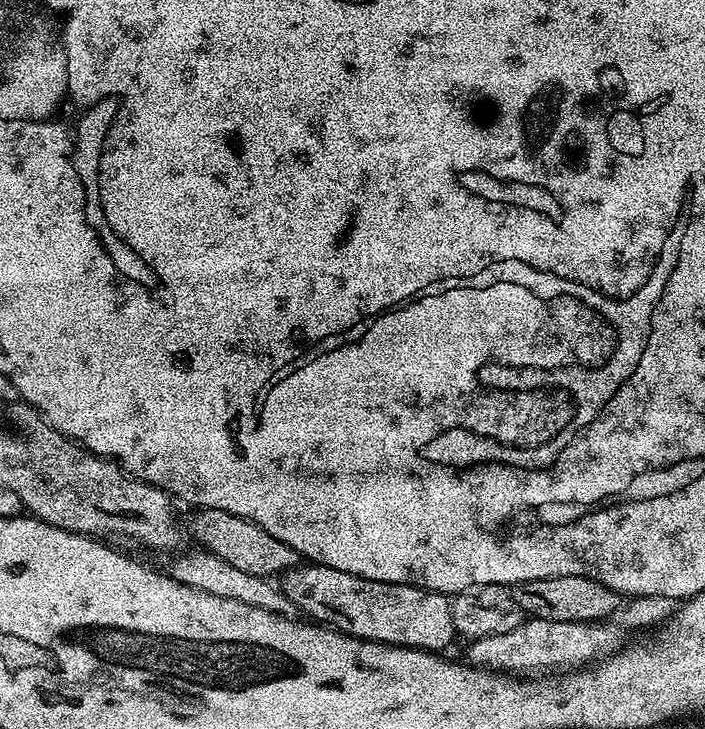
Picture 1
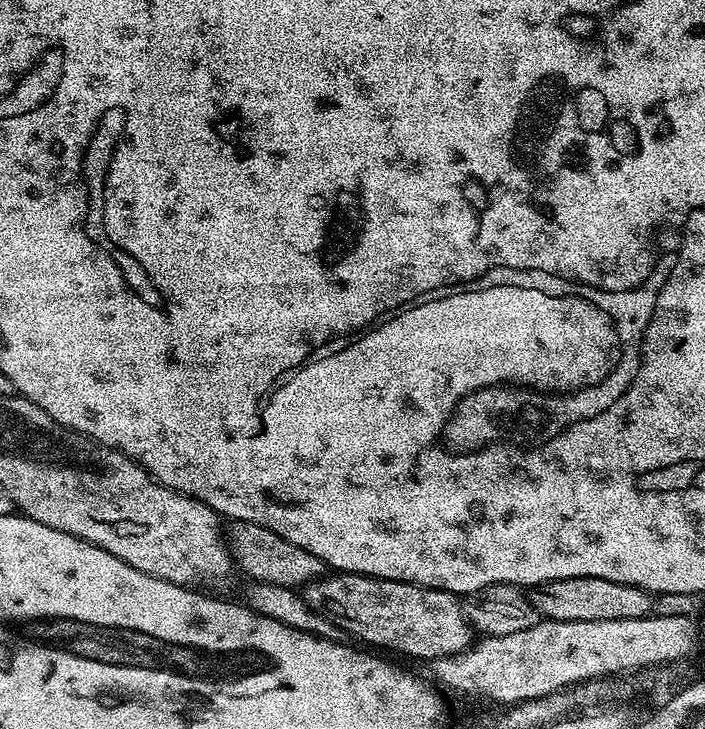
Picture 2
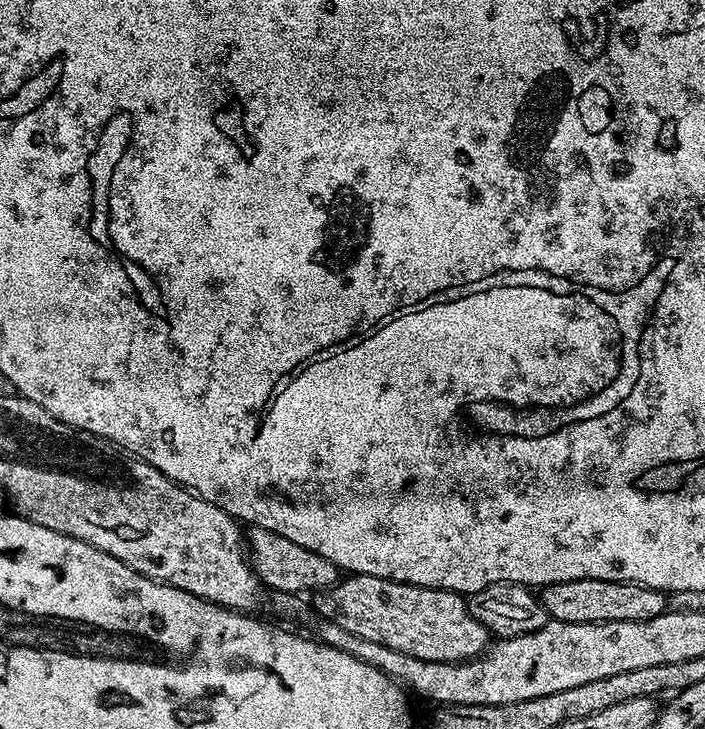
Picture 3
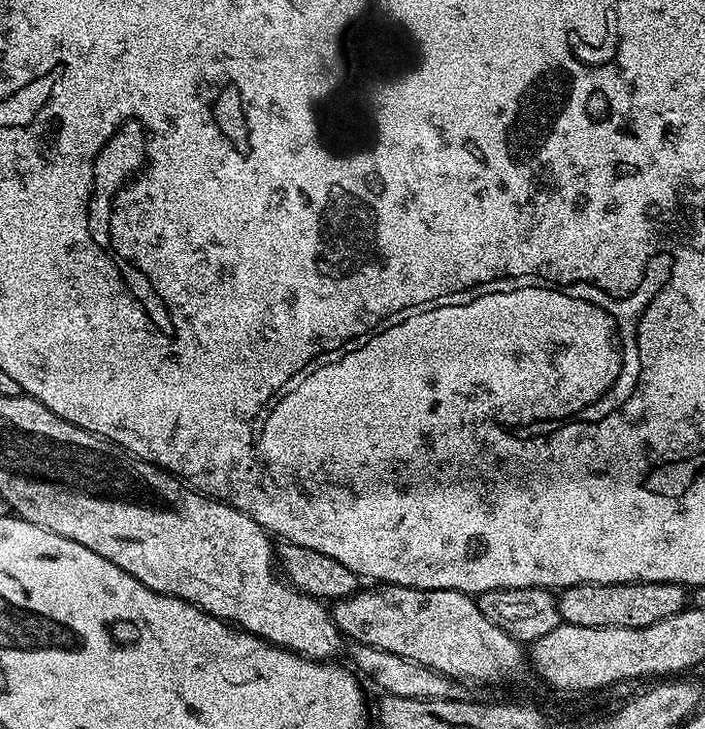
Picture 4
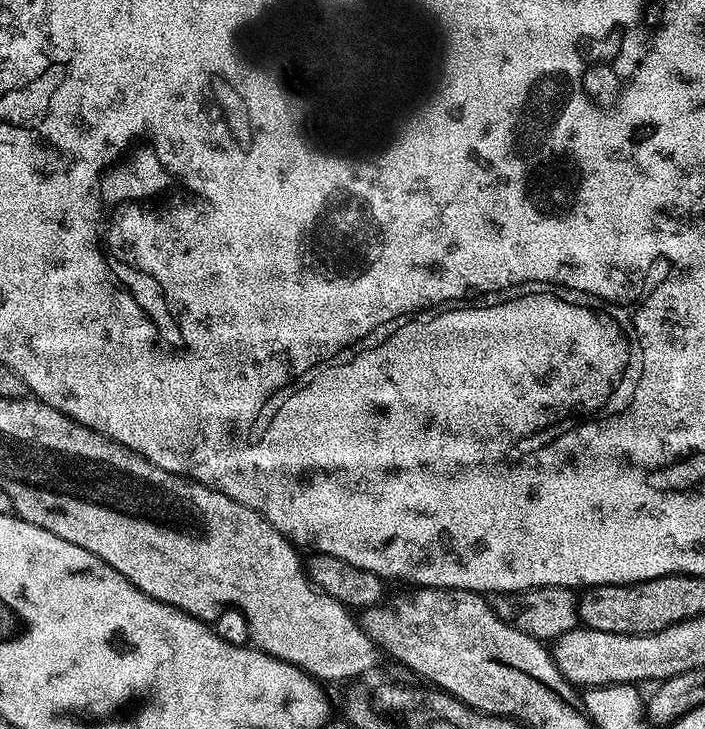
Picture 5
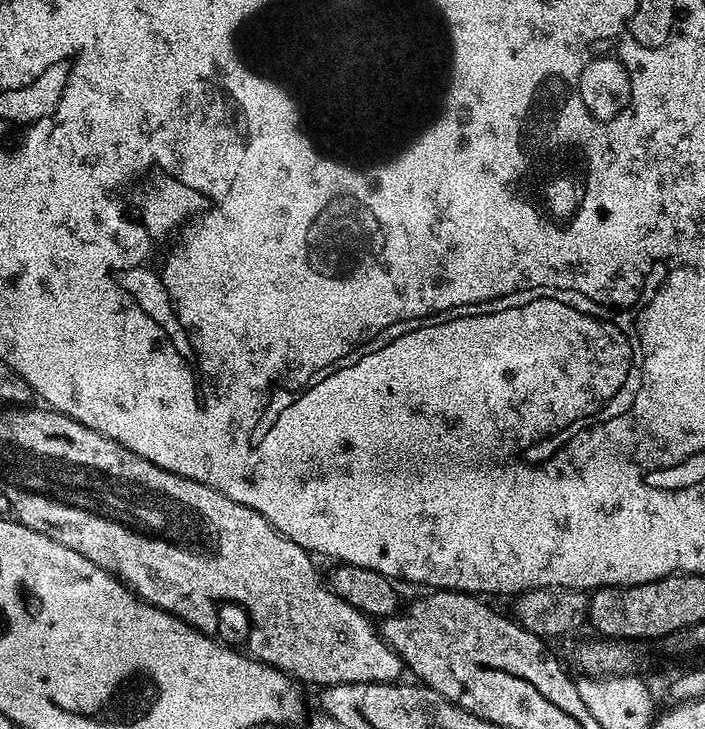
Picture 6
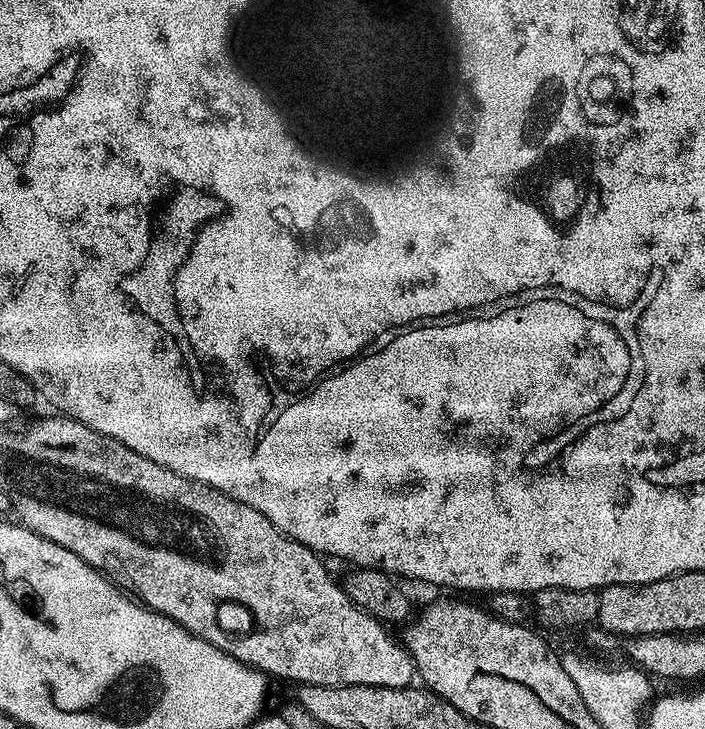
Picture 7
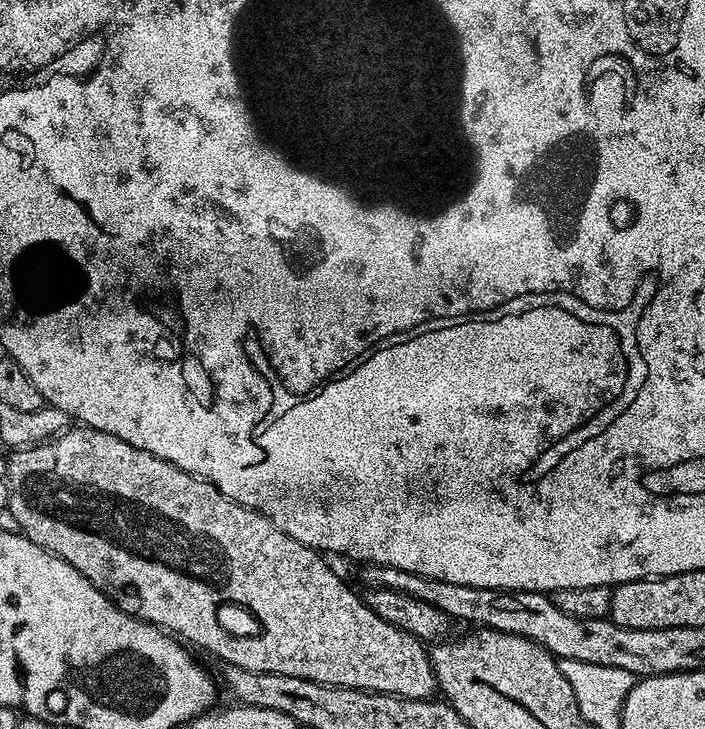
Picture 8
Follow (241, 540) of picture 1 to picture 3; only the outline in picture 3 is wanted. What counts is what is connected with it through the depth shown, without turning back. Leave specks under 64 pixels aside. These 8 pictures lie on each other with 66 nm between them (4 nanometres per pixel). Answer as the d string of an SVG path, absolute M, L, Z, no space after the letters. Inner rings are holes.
M249 527L246 532L246 552L261 585L272 592L315 594L323 588L334 586L342 576L341 569L330 562L330 558L322 558L322 554L314 554L314 550L306 550L306 546L298 546L298 542L290 542L290 538L274 534L274 530Z

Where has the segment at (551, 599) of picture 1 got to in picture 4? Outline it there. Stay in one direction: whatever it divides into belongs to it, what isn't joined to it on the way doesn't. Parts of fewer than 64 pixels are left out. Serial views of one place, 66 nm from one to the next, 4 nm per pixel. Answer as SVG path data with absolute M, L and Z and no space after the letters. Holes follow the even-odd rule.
M639 580L636 584L575 584L559 593L556 605L560 610L560 619L565 624L641 628L654 626L654 622L662 622L684 611L689 600L689 593L683 584Z

